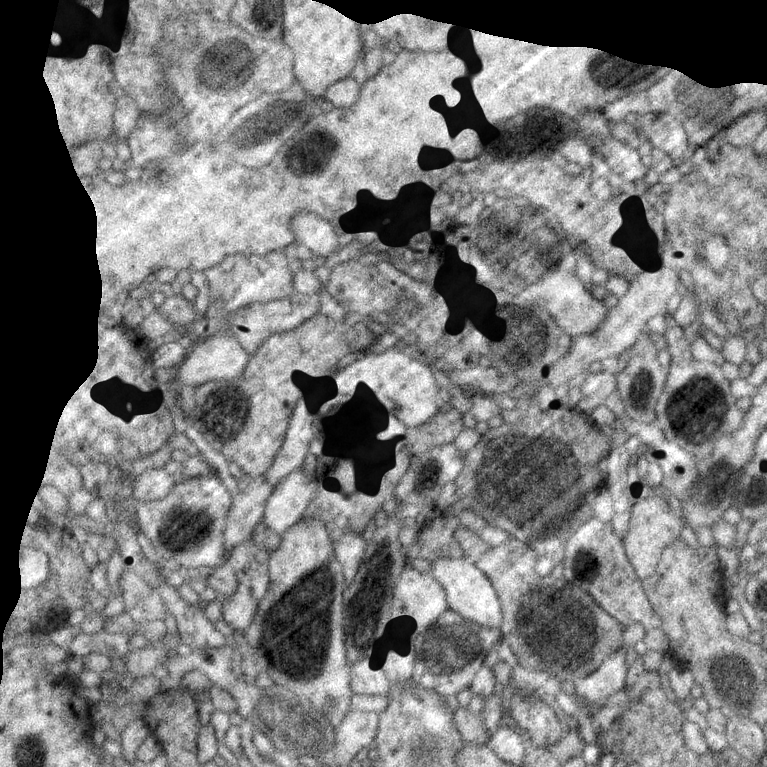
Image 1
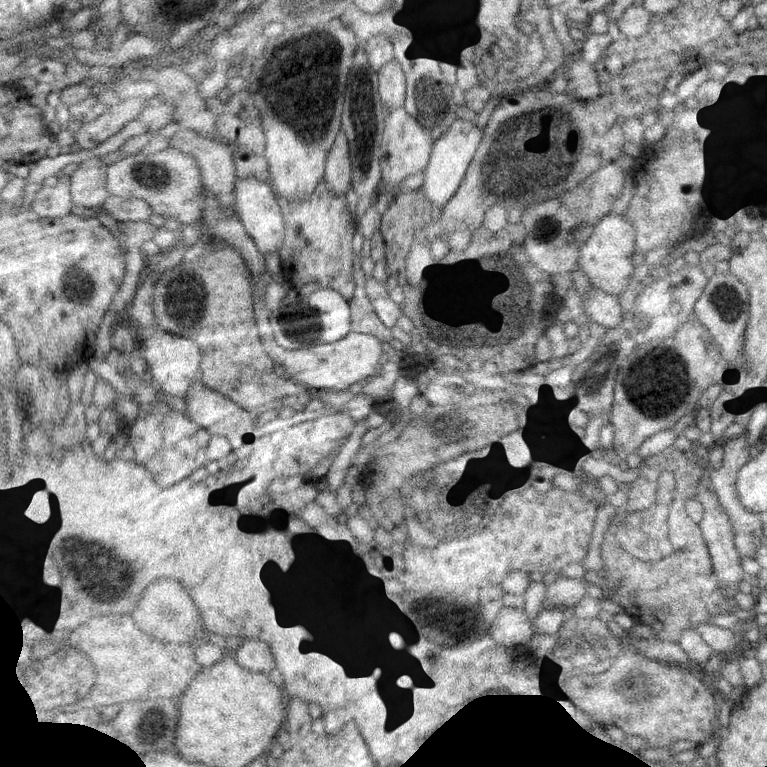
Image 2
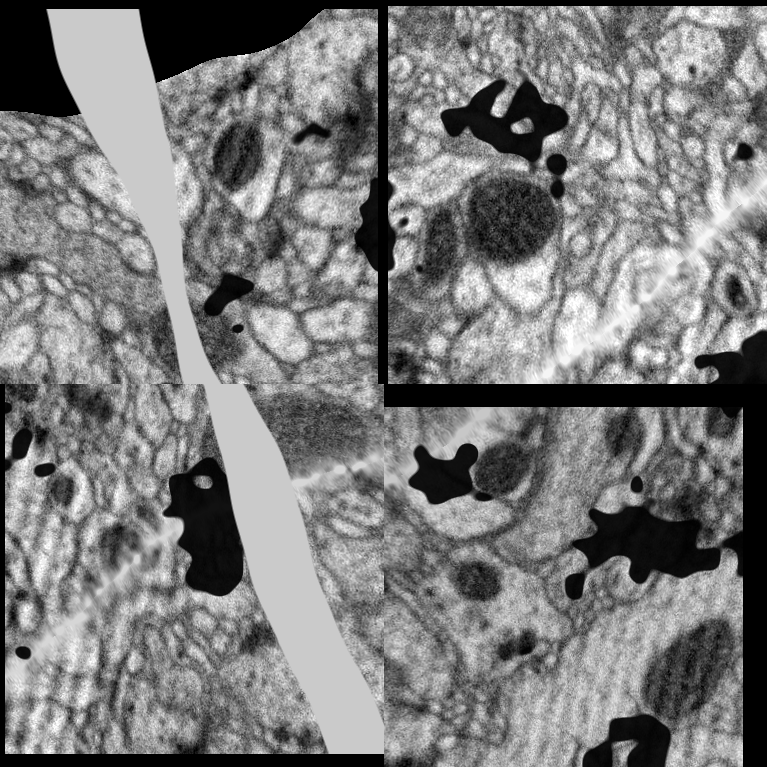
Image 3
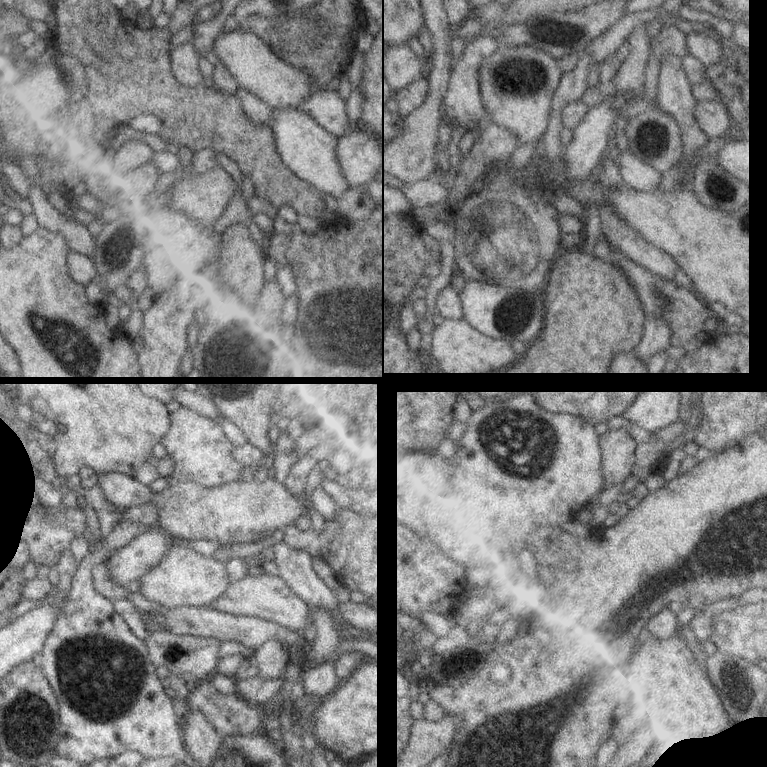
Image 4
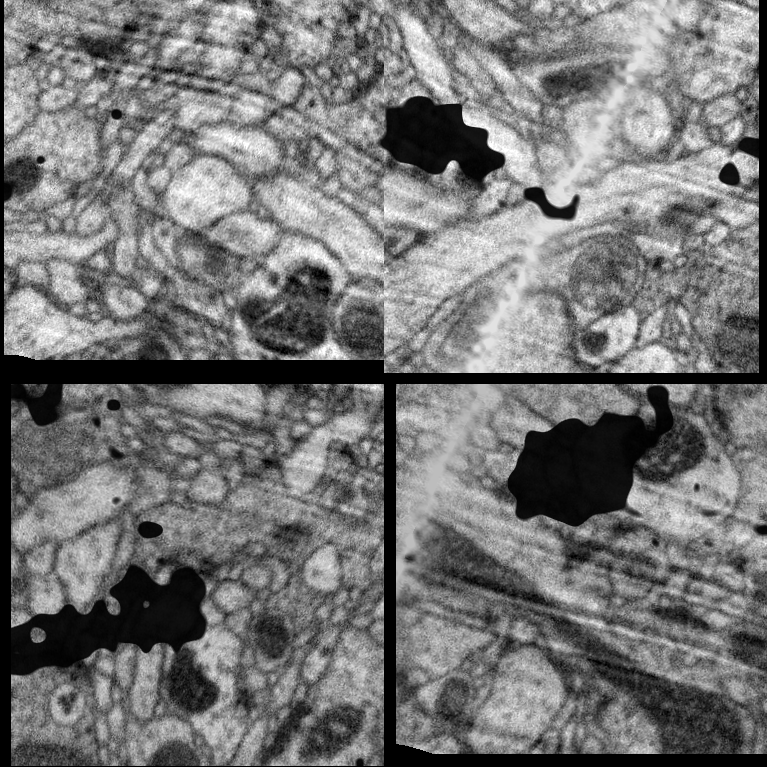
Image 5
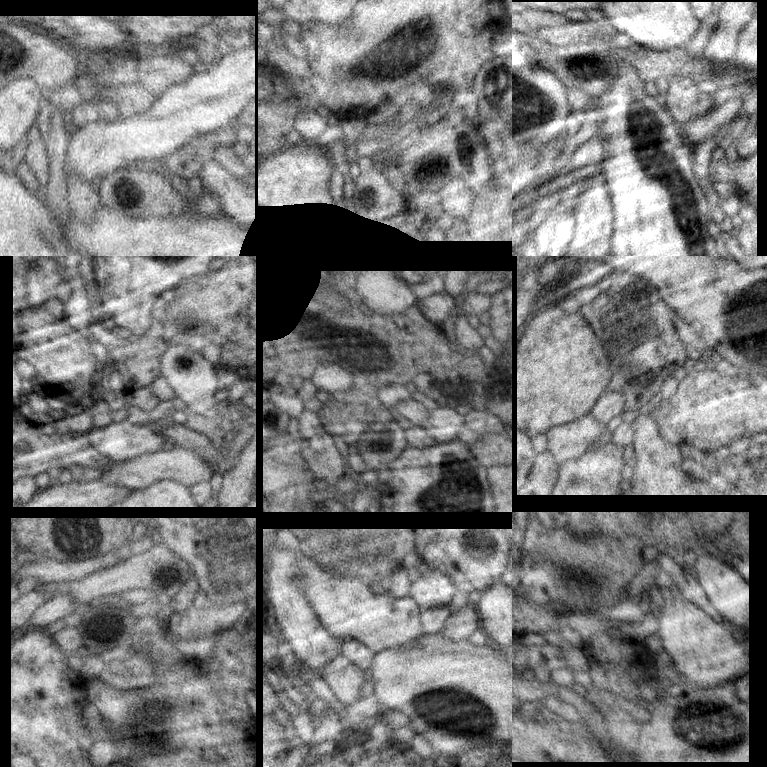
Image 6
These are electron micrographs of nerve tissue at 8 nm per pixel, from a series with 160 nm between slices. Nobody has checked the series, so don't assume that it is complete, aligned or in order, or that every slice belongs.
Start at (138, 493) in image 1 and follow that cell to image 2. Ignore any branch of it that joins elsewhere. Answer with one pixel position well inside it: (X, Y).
(124, 210)

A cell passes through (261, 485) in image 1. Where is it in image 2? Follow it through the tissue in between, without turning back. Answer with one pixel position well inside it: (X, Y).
(215, 159)

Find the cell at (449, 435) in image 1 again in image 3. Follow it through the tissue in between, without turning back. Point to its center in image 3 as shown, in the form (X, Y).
(406, 430)

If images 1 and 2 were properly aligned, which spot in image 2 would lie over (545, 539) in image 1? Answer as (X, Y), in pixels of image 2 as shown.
(495, 250)

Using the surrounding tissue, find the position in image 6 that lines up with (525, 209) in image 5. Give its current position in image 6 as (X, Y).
(61, 248)

